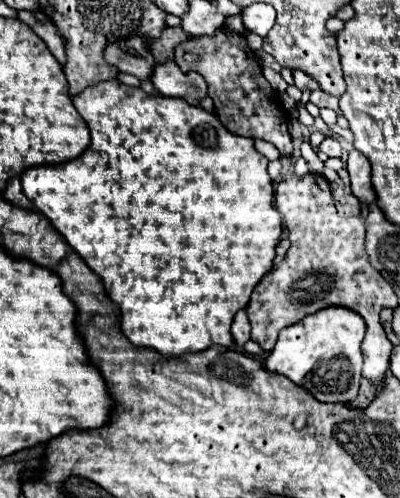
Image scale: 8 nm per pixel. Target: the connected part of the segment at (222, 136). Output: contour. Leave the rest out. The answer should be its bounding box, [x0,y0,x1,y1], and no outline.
[22,80,282,356]

